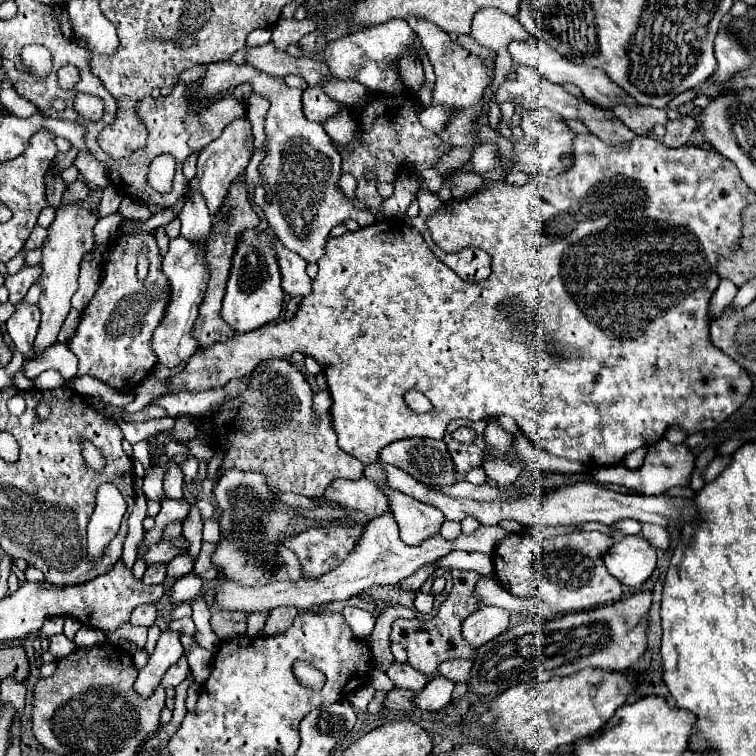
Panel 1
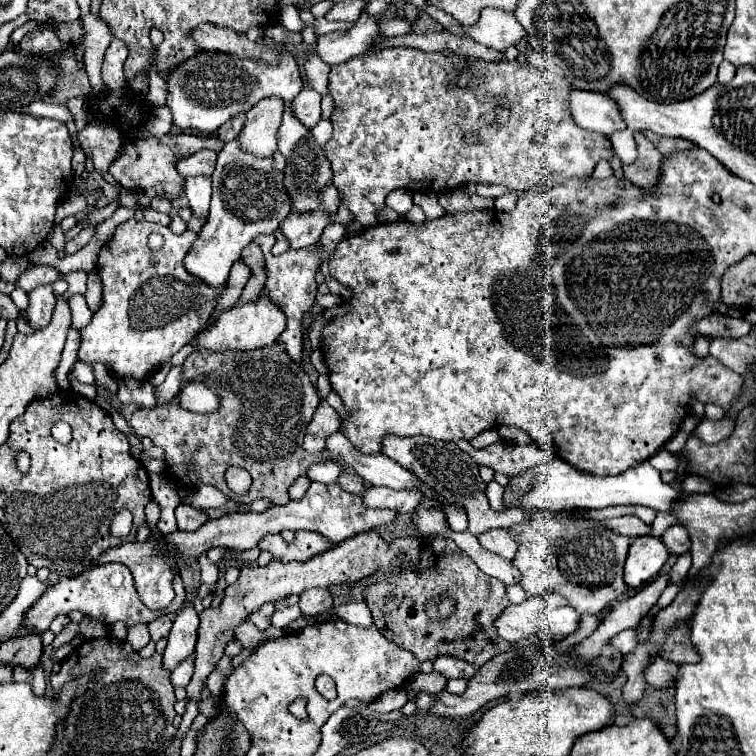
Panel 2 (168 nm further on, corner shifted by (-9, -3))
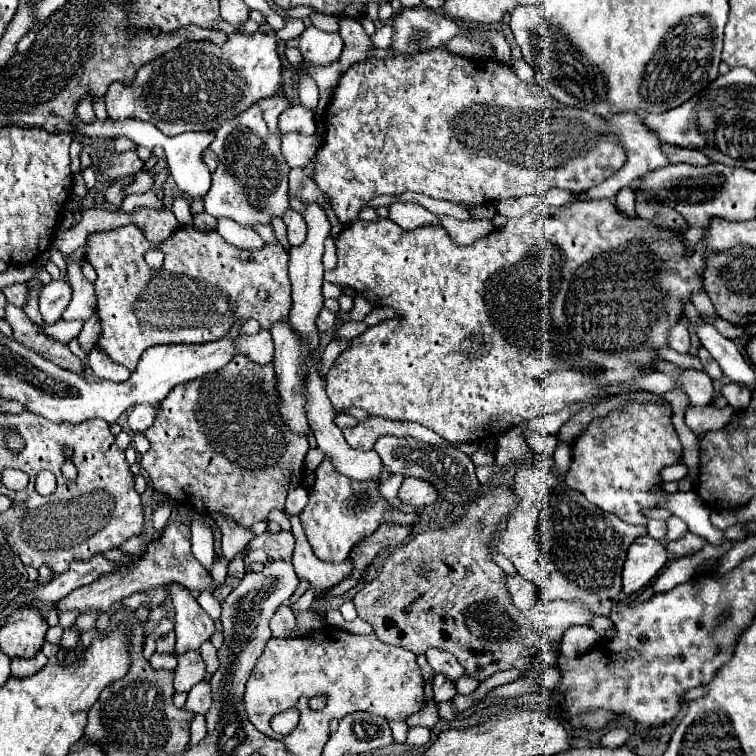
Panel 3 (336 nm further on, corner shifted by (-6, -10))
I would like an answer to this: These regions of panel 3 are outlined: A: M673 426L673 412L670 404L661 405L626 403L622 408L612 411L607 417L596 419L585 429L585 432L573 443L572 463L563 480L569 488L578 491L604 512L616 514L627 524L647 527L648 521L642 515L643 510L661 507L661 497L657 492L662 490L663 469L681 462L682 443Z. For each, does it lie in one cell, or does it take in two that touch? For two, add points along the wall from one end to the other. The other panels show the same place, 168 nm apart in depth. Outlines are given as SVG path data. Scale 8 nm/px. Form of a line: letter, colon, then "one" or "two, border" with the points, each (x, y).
A: one

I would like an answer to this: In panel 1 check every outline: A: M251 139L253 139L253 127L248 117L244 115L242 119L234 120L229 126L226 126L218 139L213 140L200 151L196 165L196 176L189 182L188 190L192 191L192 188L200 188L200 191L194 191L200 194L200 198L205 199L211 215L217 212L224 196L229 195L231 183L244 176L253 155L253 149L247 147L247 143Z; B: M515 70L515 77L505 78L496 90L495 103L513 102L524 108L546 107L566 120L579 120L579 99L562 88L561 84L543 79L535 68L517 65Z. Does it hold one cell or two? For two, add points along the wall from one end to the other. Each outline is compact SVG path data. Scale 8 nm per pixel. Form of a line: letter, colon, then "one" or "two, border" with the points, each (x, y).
A: one
B: one

